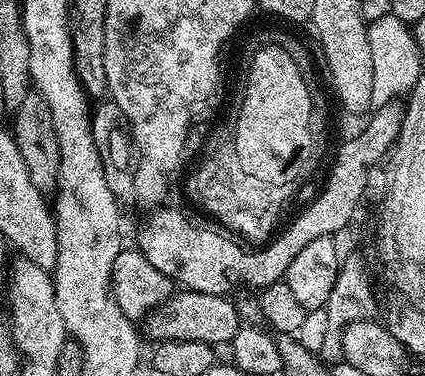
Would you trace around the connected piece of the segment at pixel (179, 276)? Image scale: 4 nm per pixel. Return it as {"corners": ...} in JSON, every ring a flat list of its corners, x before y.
{"corners":[[398,99,377,106,365,118,366,126,351,141,346,141,339,147,338,154,334,157,334,166,331,167,318,198,311,205,304,206,295,215,294,222,275,241,267,240,263,249,249,249,237,241,237,236,226,231,217,233,214,229,201,229,200,226,193,225,178,209,158,209,143,223,142,230,138,233,138,252,144,255,144,259,148,259,148,263,152,263,152,267,156,267,156,271,168,275,182,289,208,295,226,295,231,292,229,289,237,287,238,281,242,285,251,285,254,288,251,290,254,291,268,288,272,283,285,278,292,259,296,259,296,255,300,255,300,250,308,247,312,239,332,237,334,232,354,221,354,212,357,211,358,203,366,191,366,184,370,181,370,168,393,150,405,114,403,102]]}

